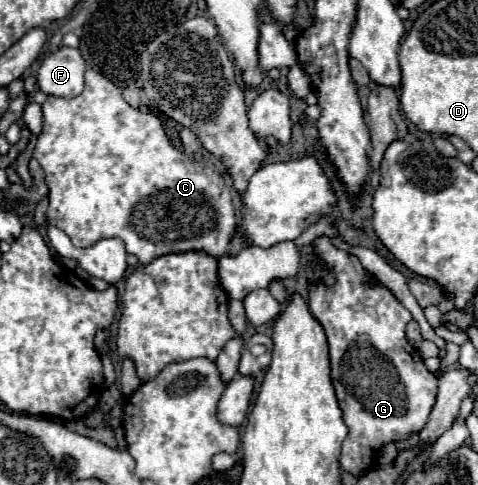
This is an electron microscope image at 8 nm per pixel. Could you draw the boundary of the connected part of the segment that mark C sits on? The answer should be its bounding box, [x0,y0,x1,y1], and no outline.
[34,68,236,264]

